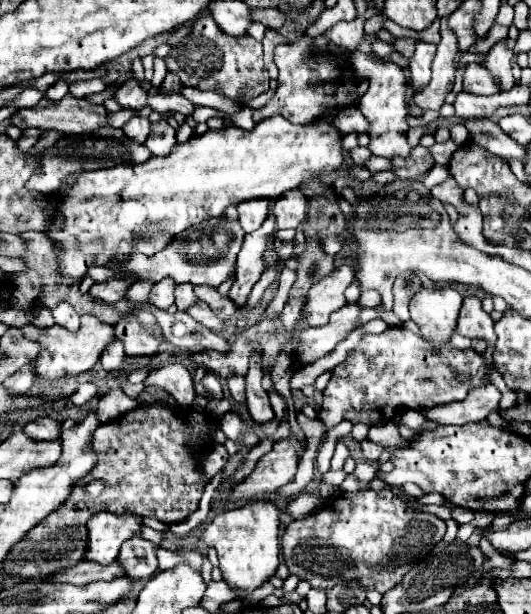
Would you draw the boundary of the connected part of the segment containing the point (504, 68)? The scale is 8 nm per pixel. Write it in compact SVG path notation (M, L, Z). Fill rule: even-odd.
M505 40L493 44L493 48L487 54L485 66L497 78L499 92L507 92L507 90L511 90L515 86L515 78L511 74L511 58L513 58L513 52L507 50Z

